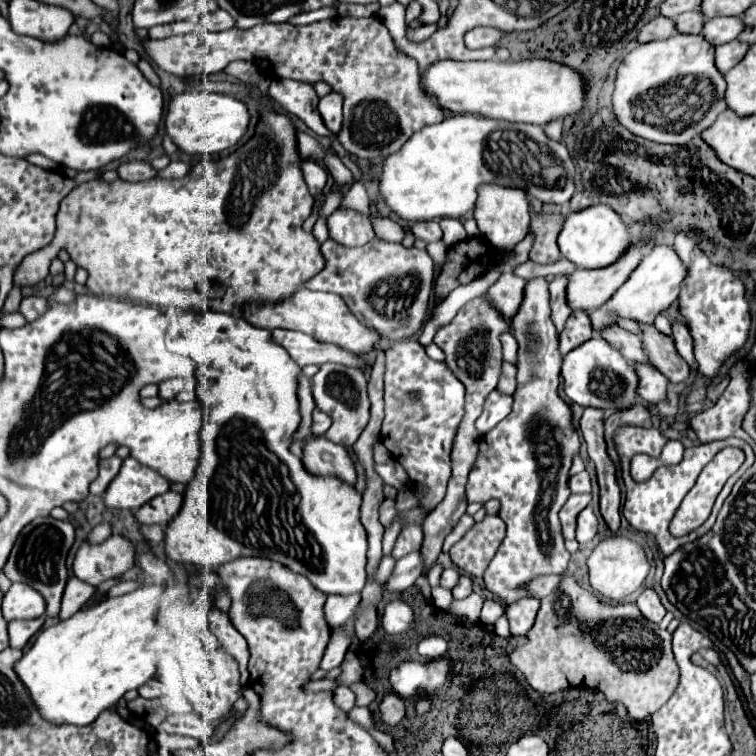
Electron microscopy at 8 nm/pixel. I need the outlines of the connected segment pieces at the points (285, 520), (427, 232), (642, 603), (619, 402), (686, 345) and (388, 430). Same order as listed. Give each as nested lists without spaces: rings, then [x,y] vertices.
[[[206,310],[196,318],[190,312],[178,312],[178,340],[174,338],[174,322],[166,334],[172,352],[188,356],[196,362],[198,396],[208,408],[206,422],[200,432],[202,456],[194,480],[186,486],[184,504],[178,516],[166,528],[166,556],[170,561],[195,566],[196,572],[230,562],[238,556],[264,556],[276,560],[290,570],[304,574],[324,594],[358,594],[366,584],[366,530],[360,522],[362,496],[326,476],[310,476],[302,460],[288,448],[292,434],[300,424],[296,384],[300,368],[274,344],[268,330],[252,326],[242,316]]]
[[[426,222],[426,224],[410,224],[410,230],[414,232],[416,240],[422,240],[426,244],[438,242],[442,238],[442,230],[438,222]]]
[[[646,588],[646,590],[638,596],[638,602],[636,602],[636,604],[638,604],[640,612],[642,612],[648,620],[652,620],[652,622],[656,622],[656,624],[662,622],[666,610],[664,610],[658,594],[656,594],[652,588]]]
[[[596,336],[586,340],[582,346],[574,348],[564,356],[562,362],[562,378],[564,378],[564,392],[566,396],[580,404],[580,406],[592,406],[600,410],[622,410],[636,402],[636,386],[638,376],[634,374],[632,366],[624,360],[618,350],[614,350],[604,338]]]
[[[672,320],[672,338],[676,342],[676,350],[680,352],[680,356],[688,362],[690,368],[696,368],[696,360],[694,360],[694,352],[692,352],[692,336],[686,328],[684,320]]]
[[[400,340],[386,350],[384,402],[386,416],[380,442],[384,442],[392,458],[404,466],[410,484],[422,490],[418,506],[430,512],[446,494],[452,440],[464,416],[464,386],[444,362],[428,358],[418,340]]]

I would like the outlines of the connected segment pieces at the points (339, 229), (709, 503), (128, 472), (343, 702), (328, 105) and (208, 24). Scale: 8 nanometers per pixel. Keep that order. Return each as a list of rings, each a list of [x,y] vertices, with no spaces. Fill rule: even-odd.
[[[338,208],[328,216],[328,228],[330,236],[344,246],[362,246],[374,238],[370,218],[352,208]]]
[[[726,447],[720,452],[720,454],[716,454],[716,458],[714,458],[714,460],[712,460],[712,462],[700,472],[696,484],[692,486],[692,490],[688,492],[688,496],[685,496],[682,500],[678,512],[674,514],[674,518],[672,518],[672,522],[670,522],[670,534],[672,534],[674,538],[686,536],[686,534],[690,534],[692,530],[696,530],[696,528],[704,524],[711,514],[715,500],[718,498],[720,490],[724,488],[726,480],[728,480],[738,468],[740,468],[740,464],[742,464],[744,460],[744,452],[736,447]]]
[[[128,456],[122,462],[122,468],[116,478],[106,488],[104,502],[108,508],[138,510],[154,496],[168,492],[168,488],[170,482],[166,482],[164,476]]]
[[[338,686],[338,688],[334,690],[334,702],[336,702],[336,706],[340,706],[342,710],[350,712],[350,710],[356,706],[356,696],[354,696],[354,692],[352,692],[348,686]]]
[[[330,92],[328,96],[320,98],[318,110],[322,114],[322,120],[326,128],[336,136],[342,130],[342,96],[336,92]]]
[[[216,10],[216,12],[210,12],[210,14],[202,16],[198,26],[208,30],[208,32],[220,32],[220,30],[232,28],[234,26],[234,18],[228,16],[228,12],[224,12],[224,10]]]

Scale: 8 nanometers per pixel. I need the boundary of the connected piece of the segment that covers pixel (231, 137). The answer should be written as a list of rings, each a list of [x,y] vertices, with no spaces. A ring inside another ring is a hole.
[[[186,90],[176,94],[170,100],[166,114],[166,134],[174,140],[174,144],[189,155],[211,155],[222,152],[242,140],[250,126],[250,112],[242,100],[234,96],[202,92],[202,90]]]

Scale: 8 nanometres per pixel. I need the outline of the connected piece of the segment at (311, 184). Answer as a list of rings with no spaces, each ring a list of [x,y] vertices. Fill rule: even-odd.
[[[300,162],[300,166],[302,166],[302,174],[306,178],[306,184],[310,188],[310,194],[316,196],[318,192],[322,192],[324,186],[326,186],[324,168],[320,164],[316,164],[316,162]]]

